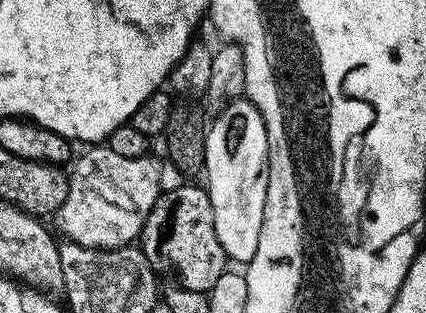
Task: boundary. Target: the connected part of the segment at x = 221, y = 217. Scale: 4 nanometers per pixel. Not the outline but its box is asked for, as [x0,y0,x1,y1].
[204,98,268,266]

